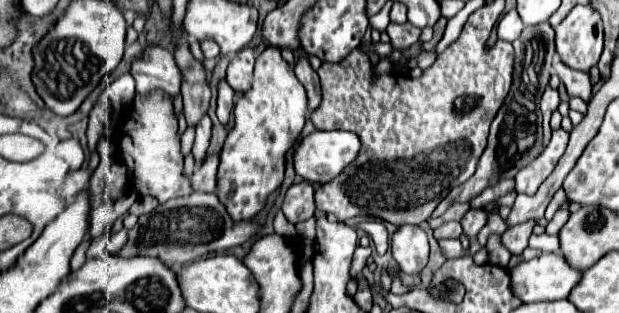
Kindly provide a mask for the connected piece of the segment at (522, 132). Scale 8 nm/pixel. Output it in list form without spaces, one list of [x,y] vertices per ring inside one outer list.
[[[543,22],[539,26],[527,26],[523,34],[513,42],[515,48],[515,72],[513,72],[513,86],[507,94],[503,106],[499,108],[495,120],[491,122],[489,144],[479,158],[477,172],[463,184],[451,190],[451,194],[437,206],[433,216],[441,216],[453,202],[471,202],[475,194],[483,192],[487,186],[495,186],[495,182],[503,178],[515,178],[515,174],[539,158],[543,152],[543,128],[541,128],[541,110],[539,100],[543,90],[547,88],[549,74],[551,74],[551,58],[555,54],[555,32],[553,28]]]

